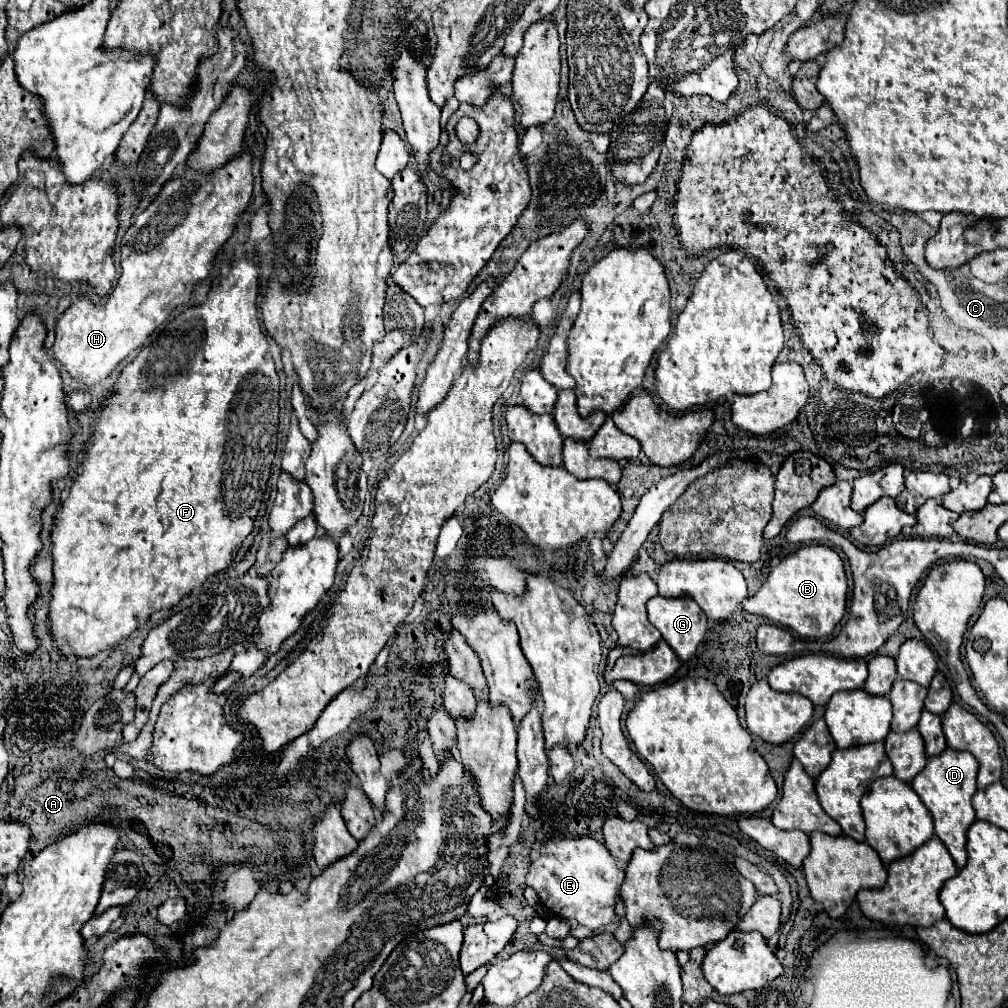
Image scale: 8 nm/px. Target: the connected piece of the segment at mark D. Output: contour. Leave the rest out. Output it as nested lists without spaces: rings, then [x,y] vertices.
[[[946,748],[942,754],[930,756],[924,770],[912,780],[912,788],[934,816],[936,836],[946,844],[958,868],[966,866],[966,830],[976,820],[974,808],[970,804],[976,792],[976,774],[978,774],[978,760],[970,752]]]

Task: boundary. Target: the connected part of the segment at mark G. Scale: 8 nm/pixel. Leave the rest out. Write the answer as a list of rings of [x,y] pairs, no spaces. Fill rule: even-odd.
[[[652,596],[648,600],[648,618],[680,660],[688,660],[696,652],[708,626],[706,614],[690,596]]]

